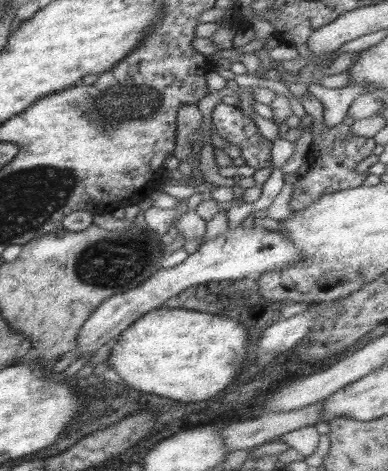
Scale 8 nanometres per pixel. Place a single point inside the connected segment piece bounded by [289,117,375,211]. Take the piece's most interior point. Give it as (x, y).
(331, 163)

